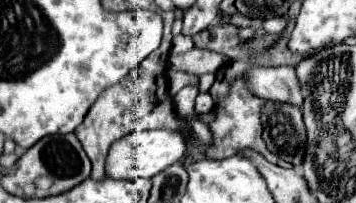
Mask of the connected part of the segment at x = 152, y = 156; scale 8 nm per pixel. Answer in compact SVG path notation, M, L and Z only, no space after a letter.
M171 129L133 131L111 145L105 161L105 175L111 179L141 179L141 177L149 179L155 173L161 173L161 169L173 165L173 161L185 159L185 155L187 155L187 143L177 131Z

